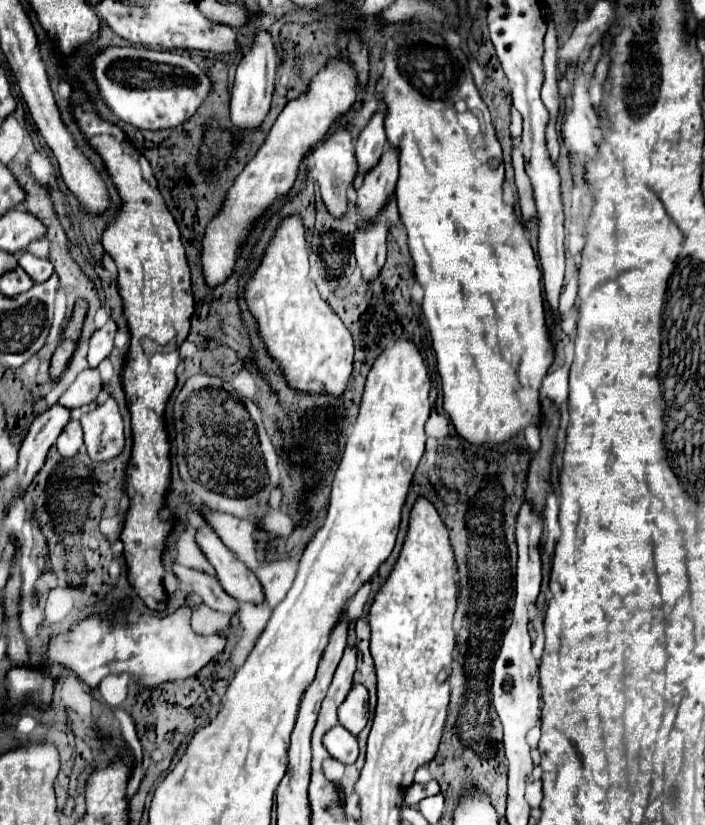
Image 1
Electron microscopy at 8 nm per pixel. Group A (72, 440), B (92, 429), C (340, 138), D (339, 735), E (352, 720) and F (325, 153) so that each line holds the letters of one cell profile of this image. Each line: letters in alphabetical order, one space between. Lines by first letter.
A
B
C F
D
E

